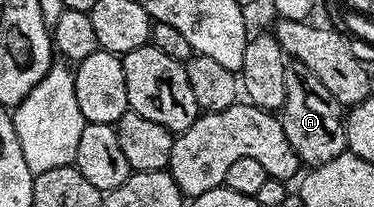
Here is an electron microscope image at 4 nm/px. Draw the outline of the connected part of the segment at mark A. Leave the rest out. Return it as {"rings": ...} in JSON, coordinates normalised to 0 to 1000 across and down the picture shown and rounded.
{"rings":[[[778,290],[767,309],[765,396],[770,459],[749,531],[749,580],[770,691],[781,691],[781,729],[791,729],[799,783],[818,807],[888,787],[888,768],[928,734],[920,517],[856,401],[845,343],[813,324],[813,304]]]}

